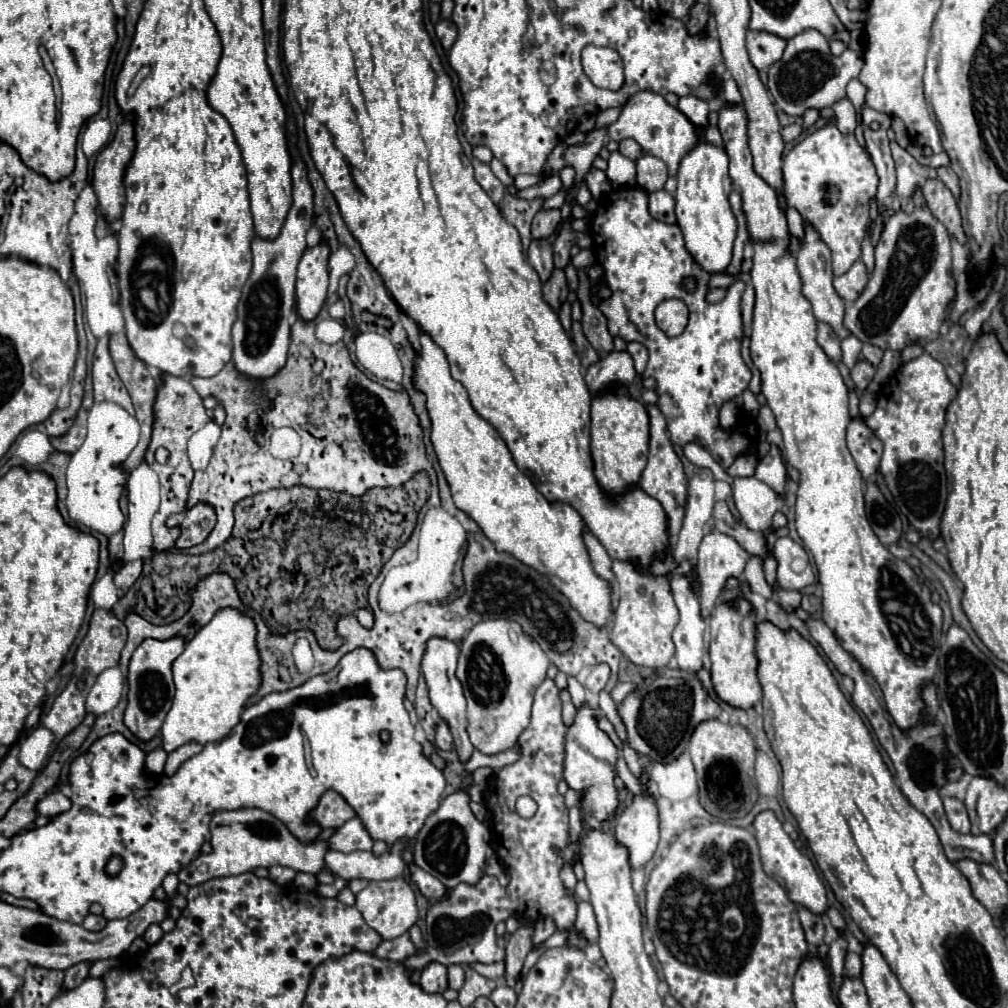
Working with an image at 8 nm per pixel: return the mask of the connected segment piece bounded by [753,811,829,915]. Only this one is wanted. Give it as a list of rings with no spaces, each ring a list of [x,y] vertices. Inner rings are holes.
[[[763,811],[755,817],[755,823],[753,823],[755,831],[757,831],[757,843],[759,843],[759,849],[761,849],[761,861],[763,861],[763,869],[765,873],[775,879],[781,887],[785,887],[787,891],[787,897],[795,903],[795,905],[801,905],[805,909],[809,909],[811,913],[815,915],[823,915],[827,909],[829,909],[829,903],[827,903],[827,891],[825,891],[825,885],[823,881],[819,879],[813,863],[809,857],[805,857],[795,845],[793,841],[789,839],[789,835],[783,831],[783,825],[777,821],[777,817],[771,813],[771,811]]]

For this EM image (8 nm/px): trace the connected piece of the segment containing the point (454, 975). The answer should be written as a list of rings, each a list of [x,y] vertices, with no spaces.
[[[449,965],[449,987],[451,989],[461,989],[465,981],[465,971],[461,965]]]

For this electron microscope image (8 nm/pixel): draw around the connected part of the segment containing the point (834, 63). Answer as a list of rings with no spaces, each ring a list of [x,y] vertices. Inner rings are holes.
[[[803,31],[801,35],[787,41],[781,61],[769,67],[767,87],[779,109],[783,109],[787,115],[801,117],[807,109],[823,109],[845,99],[845,87],[853,77],[859,75],[861,67],[861,53],[845,49],[839,57],[835,57],[829,49],[827,39],[819,31]]]

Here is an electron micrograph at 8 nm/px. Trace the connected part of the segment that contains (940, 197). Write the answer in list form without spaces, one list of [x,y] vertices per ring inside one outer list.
[[[927,179],[923,185],[923,197],[927,201],[927,207],[947,227],[947,231],[955,235],[961,245],[967,245],[967,237],[961,227],[961,215],[957,211],[957,201],[945,187],[945,183],[941,179]]]

